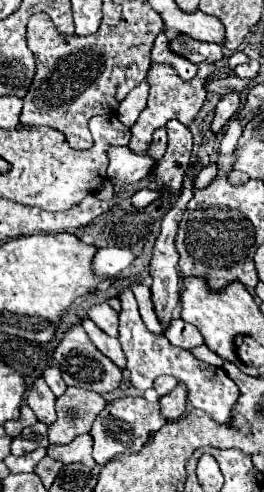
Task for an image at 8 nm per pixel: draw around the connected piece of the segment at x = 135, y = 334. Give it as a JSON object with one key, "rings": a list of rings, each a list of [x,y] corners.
{"rings":[[[122,288],[118,298],[122,302],[118,340],[122,344],[122,352],[126,356],[126,370],[130,372],[130,382],[134,384],[134,388],[138,388],[138,390],[152,388],[154,378],[162,376],[162,374],[174,376],[188,390],[188,406],[204,410],[218,424],[232,426],[232,410],[234,410],[234,404],[238,402],[240,394],[238,394],[238,386],[228,378],[228,374],[222,368],[216,368],[216,366],[196,360],[188,350],[172,346],[166,336],[162,338],[162,336],[150,334],[140,320],[138,304],[136,304],[136,298],[130,288]]]}

